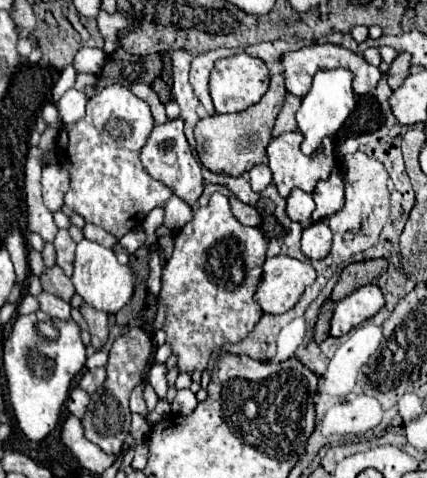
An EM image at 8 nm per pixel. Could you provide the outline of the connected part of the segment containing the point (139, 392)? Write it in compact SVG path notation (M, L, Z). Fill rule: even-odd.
M141 386L133 388L133 392L131 392L131 412L147 414L147 406L145 406L145 400L143 400L143 388Z

